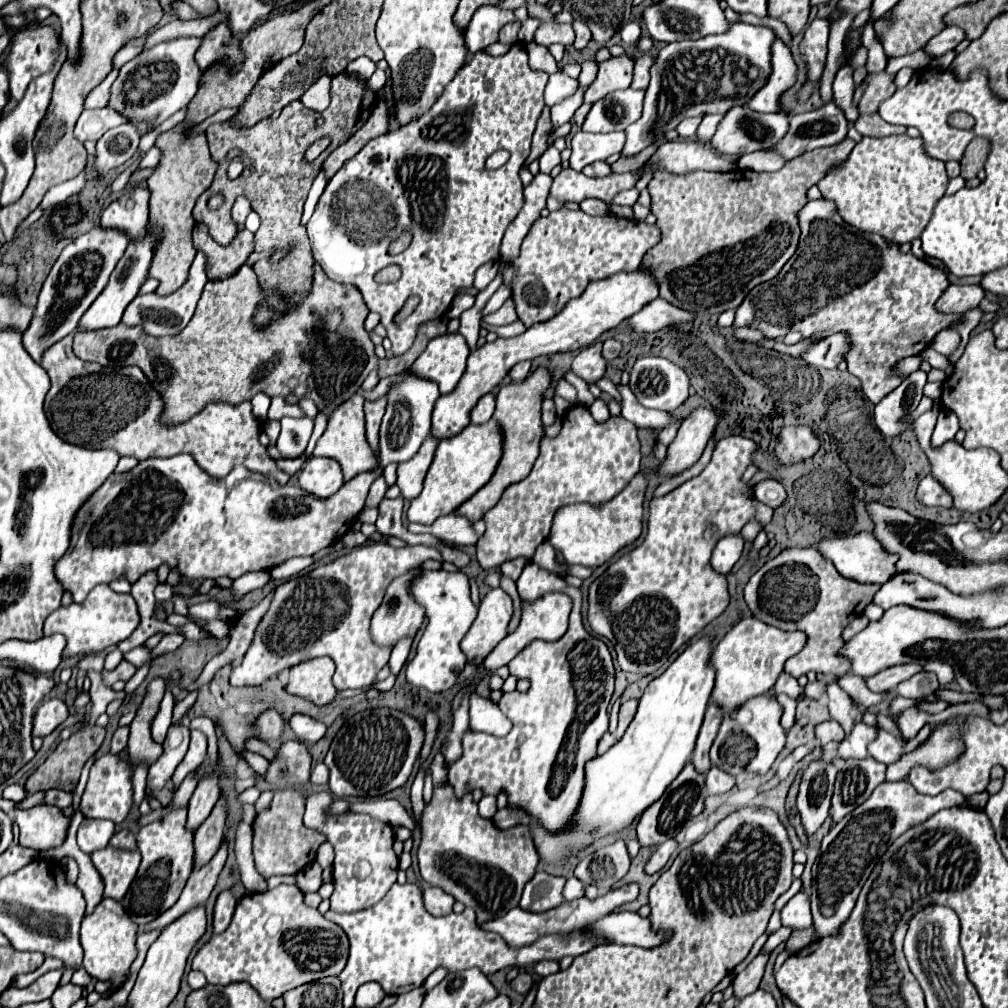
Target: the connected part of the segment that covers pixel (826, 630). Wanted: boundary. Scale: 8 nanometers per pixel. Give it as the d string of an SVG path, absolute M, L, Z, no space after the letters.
M786 548L748 580L744 598L754 618L780 630L802 630L808 634L808 644L800 654L786 660L784 672L794 678L800 678L810 670L842 676L848 672L848 660L844 660L844 656L836 656L844 646L842 632L862 614L864 606L872 602L878 590L880 584L860 584L840 576L834 564L816 548Z

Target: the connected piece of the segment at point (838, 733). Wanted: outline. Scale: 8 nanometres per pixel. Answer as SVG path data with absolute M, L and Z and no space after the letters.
M826 720L816 726L816 738L824 744L834 742L834 740L840 742L840 740L844 740L844 730L836 720Z

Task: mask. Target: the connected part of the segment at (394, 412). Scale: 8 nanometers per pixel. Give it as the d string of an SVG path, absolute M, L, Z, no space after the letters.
M408 368L402 370L396 376L396 382L390 386L386 400L386 414L382 418L382 426L380 426L380 460L382 466L390 464L390 462L404 462L410 460L420 444L424 442L424 438L430 434L432 422L430 422L430 414L434 408L436 398L440 396L438 384L432 380L424 380L422 376L416 376L414 372L410 372Z

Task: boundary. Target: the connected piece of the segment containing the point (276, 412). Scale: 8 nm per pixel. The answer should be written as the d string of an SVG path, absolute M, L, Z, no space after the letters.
M272 398L270 420L280 420L284 416L304 416L298 404L288 404L284 398Z

